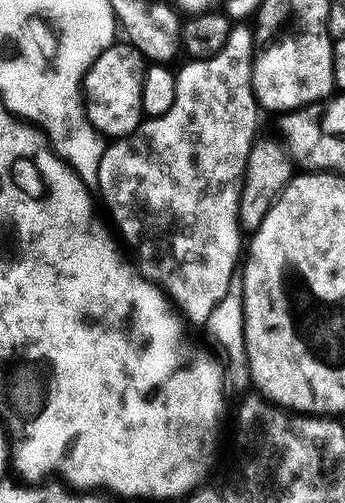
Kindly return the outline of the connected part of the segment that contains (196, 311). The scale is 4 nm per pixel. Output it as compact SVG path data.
M248 23L233 24L226 43L214 56L189 60L187 62L189 65L184 65L181 69L178 69L176 73L176 90L174 91L174 107L170 107L170 111L166 111L166 115L158 115L157 117L141 120L139 127L132 133L129 133L127 137L115 138L105 148L100 160L100 166L98 167L98 175L94 178L95 184L100 184L100 193L104 196L105 207L112 212L113 222L111 221L111 224L114 226L115 232L119 234L122 241L122 236L124 236L125 242L123 241L123 244L125 246L128 244L130 248L136 249L136 261L134 257L135 268L153 286L163 290L167 300L176 309L177 307L180 308L194 324L200 326L207 322L210 311L214 311L214 307L218 307L218 303L222 303L230 283L237 276L238 266L242 261L242 241L240 245L242 230L240 228L240 216L238 215L238 199L240 198L240 187L244 183L246 159L250 155L250 147L253 141L257 140L258 137L258 132L256 133L258 106L256 104L256 96L252 90L253 56L253 26Z

